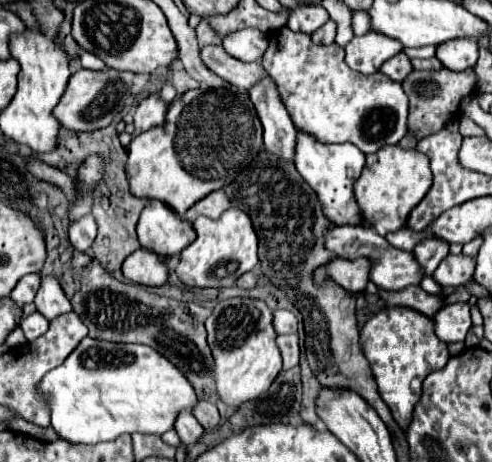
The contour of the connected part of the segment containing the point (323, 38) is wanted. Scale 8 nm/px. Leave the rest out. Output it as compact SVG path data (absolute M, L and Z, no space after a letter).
M327 21L323 27L319 27L311 37L313 37L313 41L317 43L317 45L331 45L333 41L335 41L335 29L337 29L337 25L335 25L335 21Z

